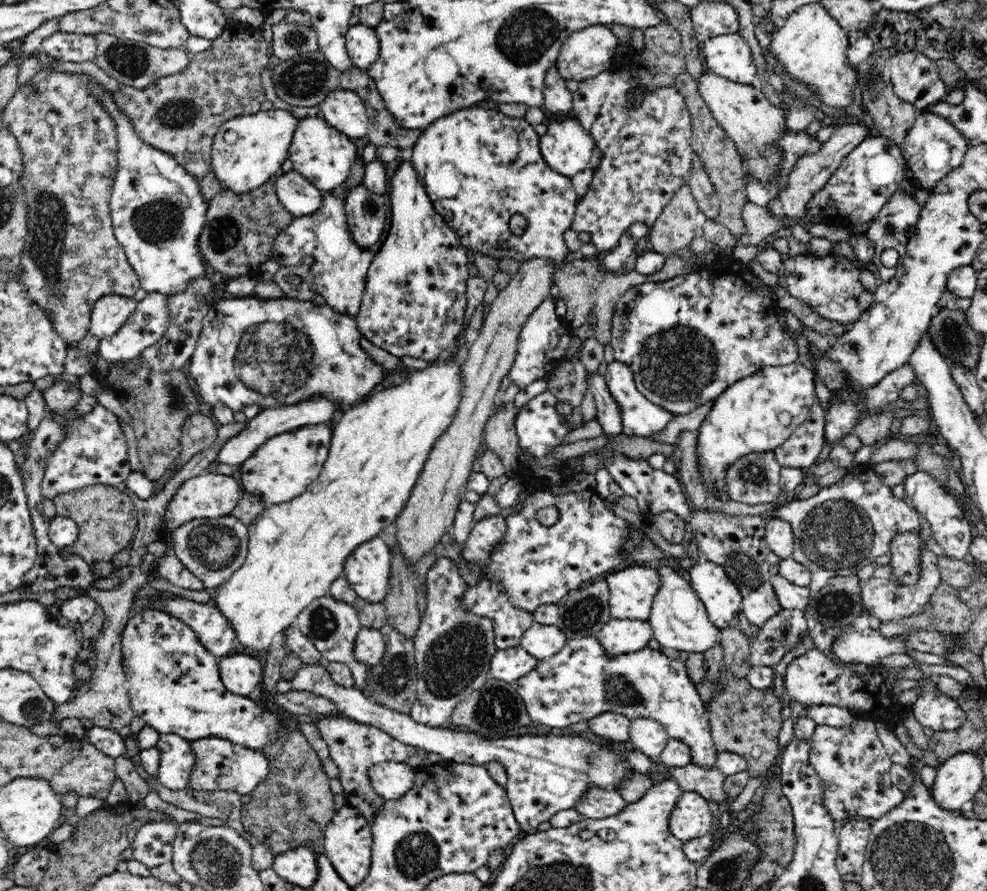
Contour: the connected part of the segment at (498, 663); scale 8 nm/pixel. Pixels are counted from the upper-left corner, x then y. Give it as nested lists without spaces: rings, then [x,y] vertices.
[[[521,646],[497,650],[490,663],[489,678],[504,682],[516,682],[531,670],[534,670],[537,660]]]

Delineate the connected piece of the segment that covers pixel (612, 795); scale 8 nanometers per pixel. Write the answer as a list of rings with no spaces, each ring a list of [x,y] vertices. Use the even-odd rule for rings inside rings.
[[[590,787],[575,804],[575,809],[586,818],[601,819],[617,815],[627,802],[619,792],[602,787]]]

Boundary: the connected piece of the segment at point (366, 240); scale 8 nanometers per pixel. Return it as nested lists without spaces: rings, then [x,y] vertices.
[[[363,184],[346,190],[346,221],[354,243],[360,248],[374,248],[386,228],[387,195],[374,194]]]

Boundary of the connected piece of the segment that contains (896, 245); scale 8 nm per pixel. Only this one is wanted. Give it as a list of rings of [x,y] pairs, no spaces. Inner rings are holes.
[[[898,189],[880,209],[880,212],[869,221],[870,228],[863,234],[874,243],[875,254],[872,262],[883,281],[894,278],[896,272],[900,270],[900,260],[894,267],[887,268],[882,265],[880,255],[887,248],[894,248],[900,259],[906,256],[909,242],[907,233],[910,228],[916,227],[920,211],[921,208],[913,192]]]

